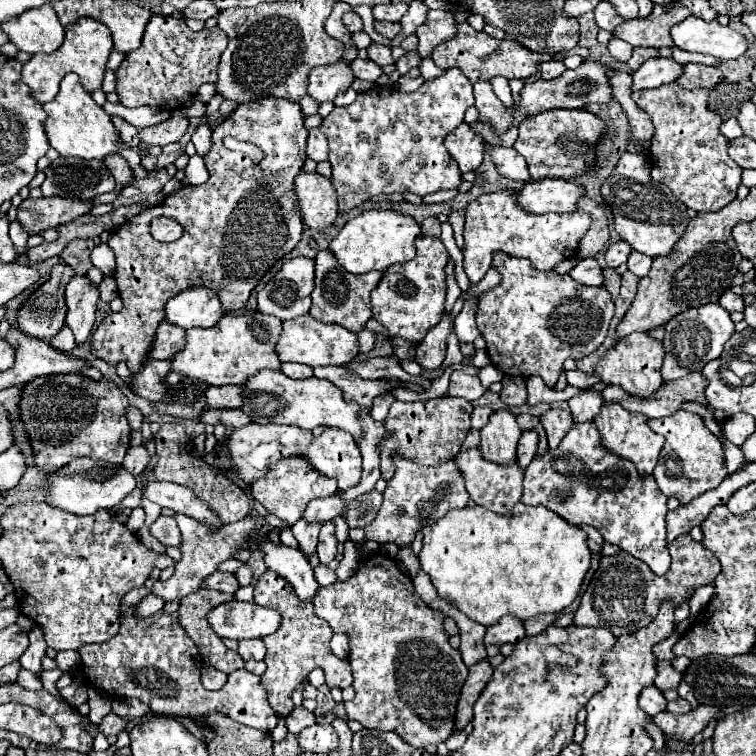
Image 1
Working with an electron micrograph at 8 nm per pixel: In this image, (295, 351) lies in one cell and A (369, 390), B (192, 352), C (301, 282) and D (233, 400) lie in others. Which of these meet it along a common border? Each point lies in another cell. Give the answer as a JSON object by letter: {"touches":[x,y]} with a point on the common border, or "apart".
{"A":{"touches":[328,365]},"B":{"touches":[277,343]},"C":{"touches":[295,317]},"D":"apart"}

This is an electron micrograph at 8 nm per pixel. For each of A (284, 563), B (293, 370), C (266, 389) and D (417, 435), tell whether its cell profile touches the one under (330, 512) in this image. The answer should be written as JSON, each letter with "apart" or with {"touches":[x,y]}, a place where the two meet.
{"A":"apart","B":"apart","C":{"touches":[343,500]},"D":"apart"}

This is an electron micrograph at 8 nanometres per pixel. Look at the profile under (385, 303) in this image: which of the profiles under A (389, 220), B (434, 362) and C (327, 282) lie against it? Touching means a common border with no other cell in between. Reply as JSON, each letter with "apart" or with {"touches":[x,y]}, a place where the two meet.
{"A":{"touches":[408,260]},"B":{"touches":[431,328]},"C":{"touches":[372,293]}}

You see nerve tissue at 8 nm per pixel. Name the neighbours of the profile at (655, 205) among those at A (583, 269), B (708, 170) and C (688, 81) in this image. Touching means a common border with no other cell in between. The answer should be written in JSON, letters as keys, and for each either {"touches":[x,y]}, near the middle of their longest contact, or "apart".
{"A":"apart","B":{"touches":[664,185]},"C":"apart"}

